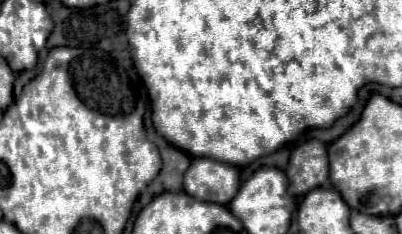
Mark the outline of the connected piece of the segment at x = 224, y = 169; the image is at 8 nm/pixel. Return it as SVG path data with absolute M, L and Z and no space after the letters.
M193 158L183 178L183 190L193 198L229 204L239 188L239 168L211 158Z

